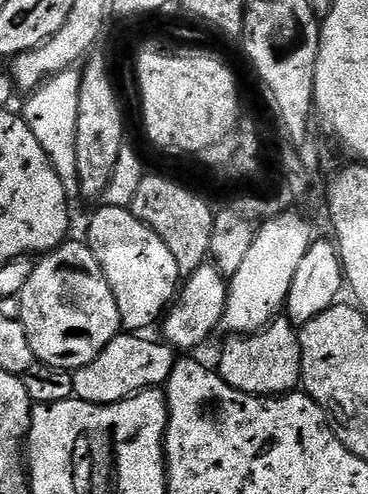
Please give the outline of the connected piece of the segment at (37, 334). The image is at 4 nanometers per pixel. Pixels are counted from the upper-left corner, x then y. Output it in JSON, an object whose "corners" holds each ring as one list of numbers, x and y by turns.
{"corners":[[67,240,49,254,39,257,34,264,32,277,24,284,21,295,24,332,28,332,28,344,32,344,35,359,41,365,69,370,80,369,84,364,96,360,100,352,122,330,120,312,116,308,116,296,108,288,108,280,85,241]]}

